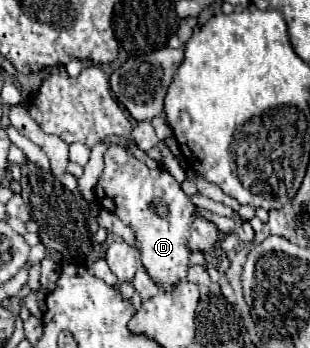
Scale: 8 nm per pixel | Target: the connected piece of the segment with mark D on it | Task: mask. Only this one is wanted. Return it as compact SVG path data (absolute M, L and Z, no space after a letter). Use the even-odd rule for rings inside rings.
M111 145L105 151L105 169L95 187L95 197L99 199L103 209L115 213L137 231L143 265L151 279L159 285L159 289L171 289L185 277L191 251L209 251L219 239L217 227L211 221L195 215L195 205L181 191L179 183L169 175L169 171L147 169L119 145ZM153 197L163 197L163 201L167 203L167 219L155 215L151 207Z

